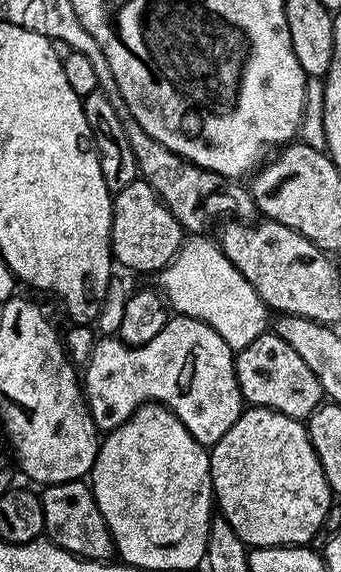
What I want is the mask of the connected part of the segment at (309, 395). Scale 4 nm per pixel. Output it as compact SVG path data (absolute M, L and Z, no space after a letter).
M272 330L262 332L255 340L248 342L248 346L237 349L234 369L240 394L247 405L271 408L306 422L319 404L323 403L324 393L316 375L288 342L284 342Z

